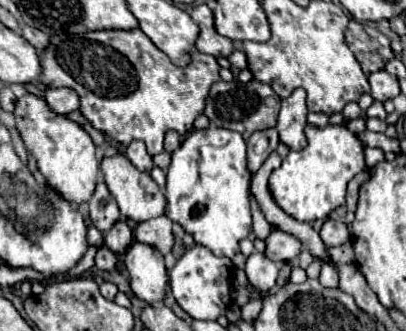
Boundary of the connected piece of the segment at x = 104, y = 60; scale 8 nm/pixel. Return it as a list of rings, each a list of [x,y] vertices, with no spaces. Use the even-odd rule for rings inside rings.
[[[140,29],[122,31],[88,31],[84,35],[54,35],[50,45],[40,53],[42,57],[42,77],[40,81],[48,87],[70,87],[80,97],[82,115],[104,135],[110,139],[130,145],[134,139],[146,143],[150,155],[162,153],[166,131],[174,129],[180,135],[188,135],[194,127],[194,119],[204,111],[206,97],[210,93],[212,83],[220,81],[220,65],[216,57],[204,55],[200,51],[192,53],[192,61],[188,67],[176,67],[164,51],[160,51],[148,35]]]

